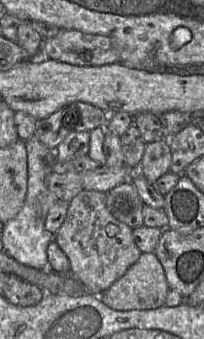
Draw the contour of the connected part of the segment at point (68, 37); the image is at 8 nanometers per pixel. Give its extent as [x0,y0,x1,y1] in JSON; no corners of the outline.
[40,30,121,66]

